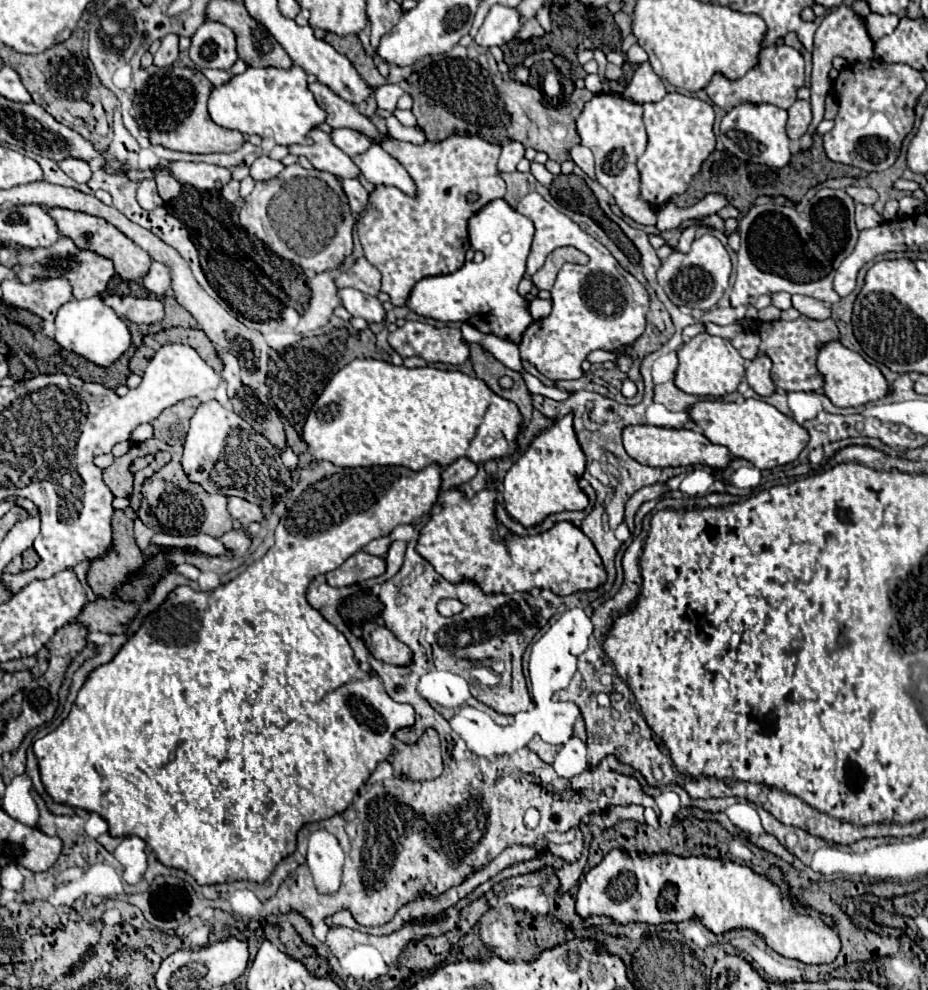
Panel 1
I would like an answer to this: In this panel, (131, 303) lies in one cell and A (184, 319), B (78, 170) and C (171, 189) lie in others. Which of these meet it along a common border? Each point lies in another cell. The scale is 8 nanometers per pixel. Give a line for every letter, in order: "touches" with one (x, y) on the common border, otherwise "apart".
A: touches (163, 310)
B: apart
C: apart

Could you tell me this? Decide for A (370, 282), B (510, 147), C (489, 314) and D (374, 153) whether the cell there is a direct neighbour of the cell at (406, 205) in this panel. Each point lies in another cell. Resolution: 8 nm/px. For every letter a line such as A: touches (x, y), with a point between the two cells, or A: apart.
A: touches (376, 269)
B: touches (498, 158)
C: touches (431, 275)
D: touches (404, 169)

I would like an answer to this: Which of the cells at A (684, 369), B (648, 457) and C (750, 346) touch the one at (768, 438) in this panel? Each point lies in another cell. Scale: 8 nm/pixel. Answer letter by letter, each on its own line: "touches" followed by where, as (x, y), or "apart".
A: touches (713, 397)
B: touches (712, 442)
C: apart

